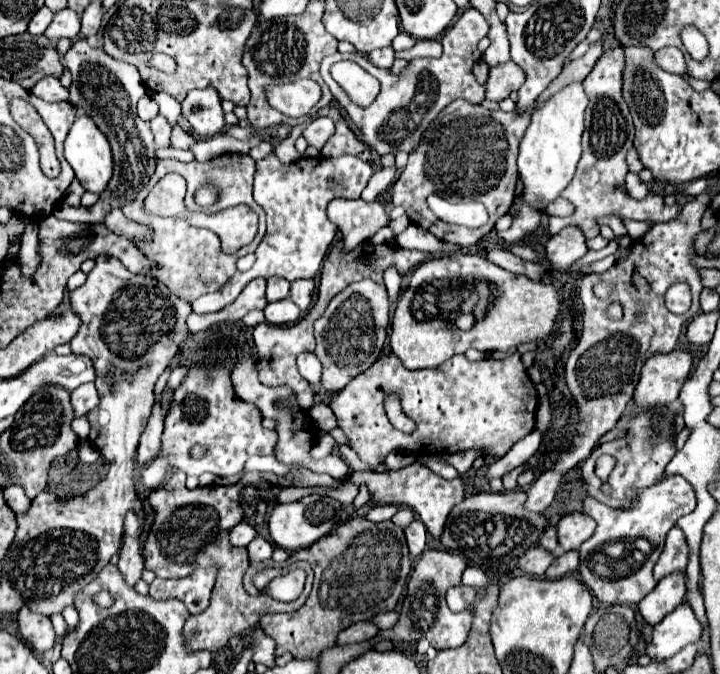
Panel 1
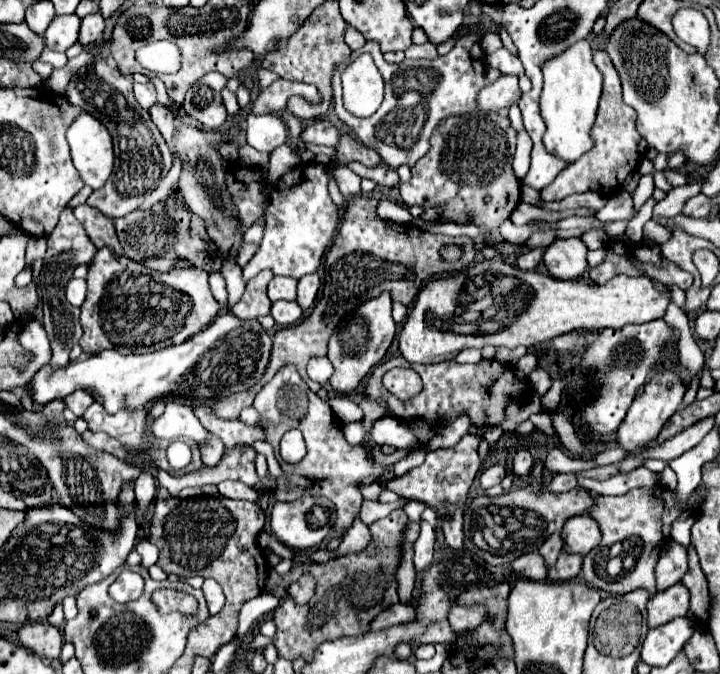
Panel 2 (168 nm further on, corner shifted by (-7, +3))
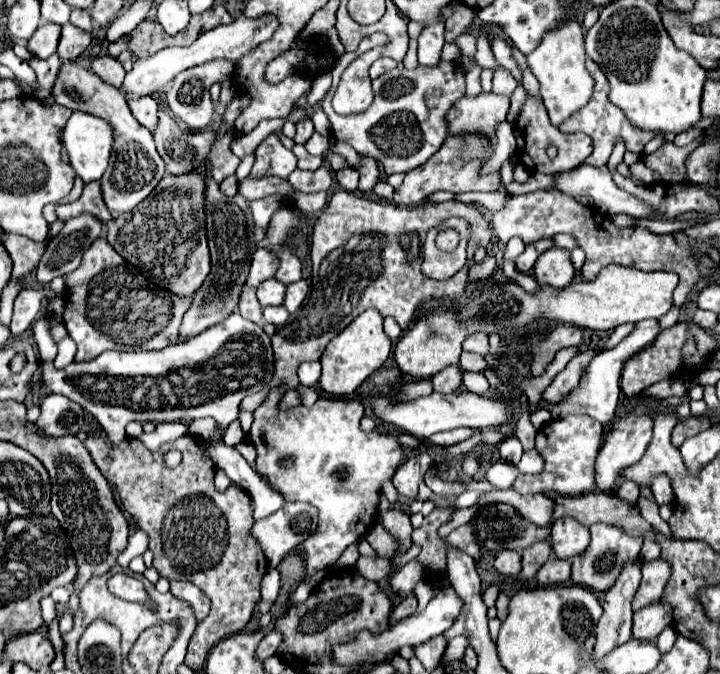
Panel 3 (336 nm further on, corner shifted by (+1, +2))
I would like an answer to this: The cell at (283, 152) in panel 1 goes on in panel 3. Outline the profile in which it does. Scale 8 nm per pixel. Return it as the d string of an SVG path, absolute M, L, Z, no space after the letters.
M362 157L362 163L358 167L360 171L360 181L358 181L358 191L368 193L372 191L372 187L378 183L380 179L380 171L378 171L378 163L370 157Z

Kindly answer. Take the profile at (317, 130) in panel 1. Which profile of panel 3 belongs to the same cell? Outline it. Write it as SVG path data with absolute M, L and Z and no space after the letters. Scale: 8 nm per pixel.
M304 119L304 121L296 123L296 137L294 137L294 141L296 141L296 143L300 143L300 145L304 145L304 143L310 139L310 135L312 135L312 133L314 133L312 119Z

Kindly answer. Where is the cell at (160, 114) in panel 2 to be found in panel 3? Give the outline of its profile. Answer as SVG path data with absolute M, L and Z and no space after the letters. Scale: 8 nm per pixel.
M146 95L146 97L138 97L138 99L130 99L128 107L130 107L132 115L140 121L140 125L144 125L150 131L156 129L156 123L158 123L158 103L156 103L154 97Z

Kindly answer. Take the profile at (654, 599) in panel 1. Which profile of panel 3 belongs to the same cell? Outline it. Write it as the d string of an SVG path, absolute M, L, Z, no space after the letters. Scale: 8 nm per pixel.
M656 601L634 613L632 637L640 641L656 639L668 625L672 625L672 609Z

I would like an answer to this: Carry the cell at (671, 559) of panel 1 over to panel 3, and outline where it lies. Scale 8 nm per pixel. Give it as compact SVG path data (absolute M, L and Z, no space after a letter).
M662 559L642 563L642 583L634 595L632 609L638 611L662 597L662 591L666 587L666 581L670 577L670 565Z

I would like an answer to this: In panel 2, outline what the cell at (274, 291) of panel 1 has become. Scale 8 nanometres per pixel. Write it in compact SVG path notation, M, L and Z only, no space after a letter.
M274 276L268 284L268 298L276 300L294 300L296 298L296 280L290 276Z

